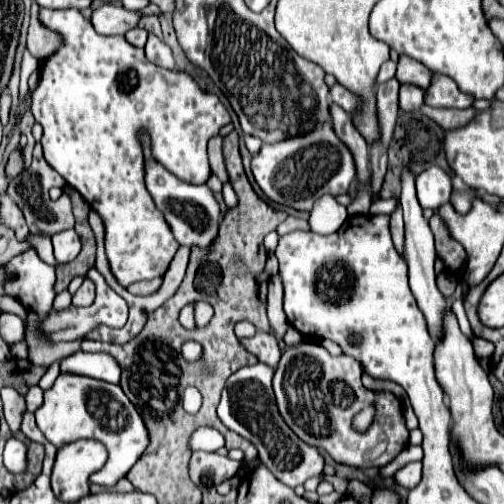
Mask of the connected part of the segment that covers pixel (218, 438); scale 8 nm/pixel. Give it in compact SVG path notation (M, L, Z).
M197 427L193 431L193 435L189 437L189 447L191 451L199 451L199 449L211 449L213 445L223 447L223 435L217 429L211 427Z

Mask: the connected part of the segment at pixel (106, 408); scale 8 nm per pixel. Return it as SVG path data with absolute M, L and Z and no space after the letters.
M59 375L55 385L45 391L45 403L35 411L35 417L41 433L55 447L63 447L65 441L77 439L95 439L107 447L109 459L105 467L91 475L91 483L97 483L101 487L113 487L119 479L123 479L149 445L147 427L121 387L81 375Z

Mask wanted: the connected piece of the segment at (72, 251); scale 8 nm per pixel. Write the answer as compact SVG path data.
M65 229L65 231L55 233L53 235L53 249L55 249L55 259L59 263L73 261L81 251L81 243L79 243L75 229Z

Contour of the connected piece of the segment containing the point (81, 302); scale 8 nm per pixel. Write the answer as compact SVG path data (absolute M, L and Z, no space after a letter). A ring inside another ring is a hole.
M85 279L73 297L73 305L75 307L87 307L93 303L93 299L95 299L95 283L91 279Z

